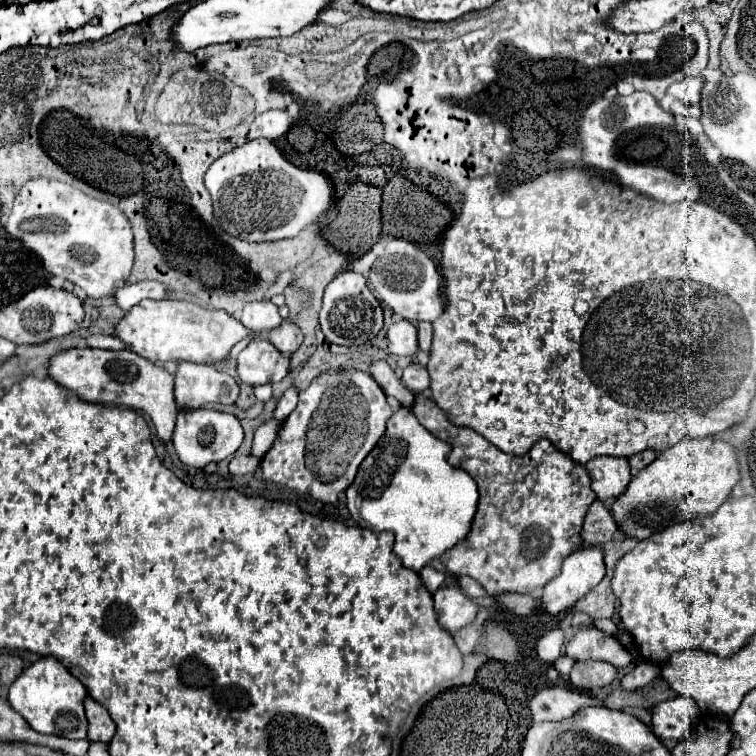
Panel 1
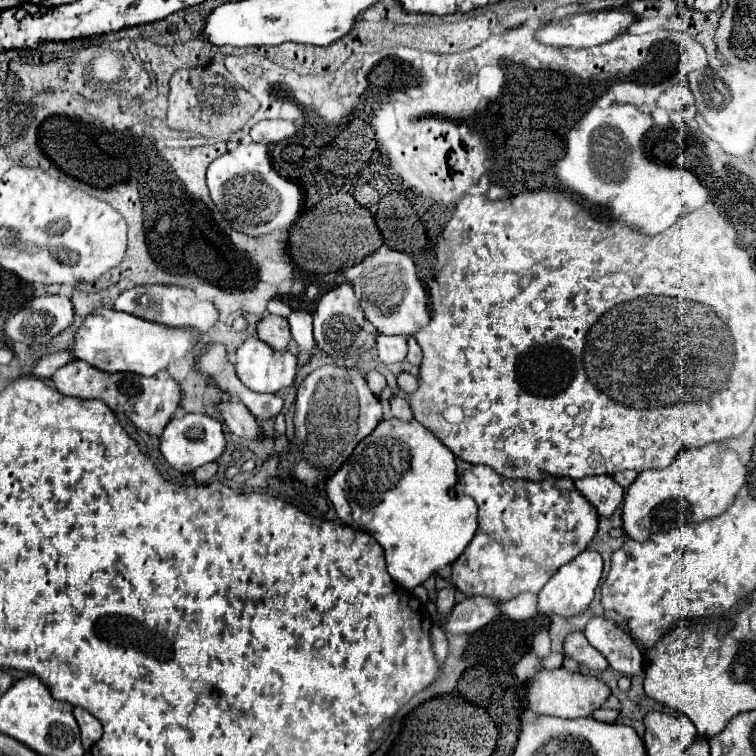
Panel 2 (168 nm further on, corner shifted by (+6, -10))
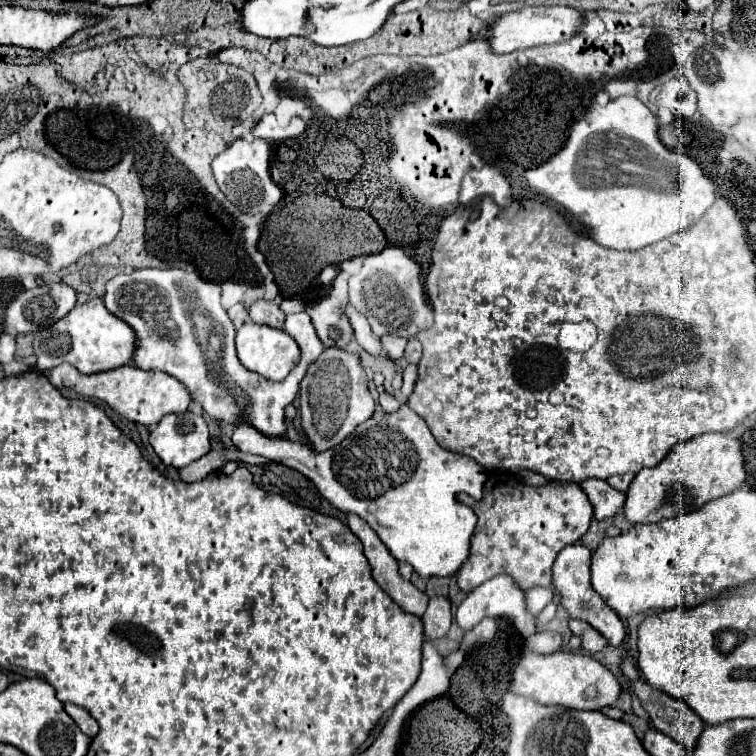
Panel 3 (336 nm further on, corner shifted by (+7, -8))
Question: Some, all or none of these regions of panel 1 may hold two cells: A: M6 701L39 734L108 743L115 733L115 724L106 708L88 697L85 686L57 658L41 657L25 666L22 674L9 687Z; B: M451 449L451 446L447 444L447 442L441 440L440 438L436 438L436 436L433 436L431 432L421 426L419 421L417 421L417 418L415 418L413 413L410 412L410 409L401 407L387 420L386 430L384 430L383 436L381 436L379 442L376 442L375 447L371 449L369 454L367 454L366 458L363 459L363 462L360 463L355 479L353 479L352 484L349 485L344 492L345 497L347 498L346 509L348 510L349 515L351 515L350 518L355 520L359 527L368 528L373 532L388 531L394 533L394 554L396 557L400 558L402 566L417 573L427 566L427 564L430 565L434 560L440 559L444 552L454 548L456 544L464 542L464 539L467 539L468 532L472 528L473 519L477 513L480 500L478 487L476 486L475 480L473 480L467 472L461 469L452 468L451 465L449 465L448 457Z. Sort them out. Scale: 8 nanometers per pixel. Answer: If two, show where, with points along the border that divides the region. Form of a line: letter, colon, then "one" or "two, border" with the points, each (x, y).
A: two, border (87, 696), (83, 700), (83, 708), (87, 720), (86, 732), (88, 738)
B: one

